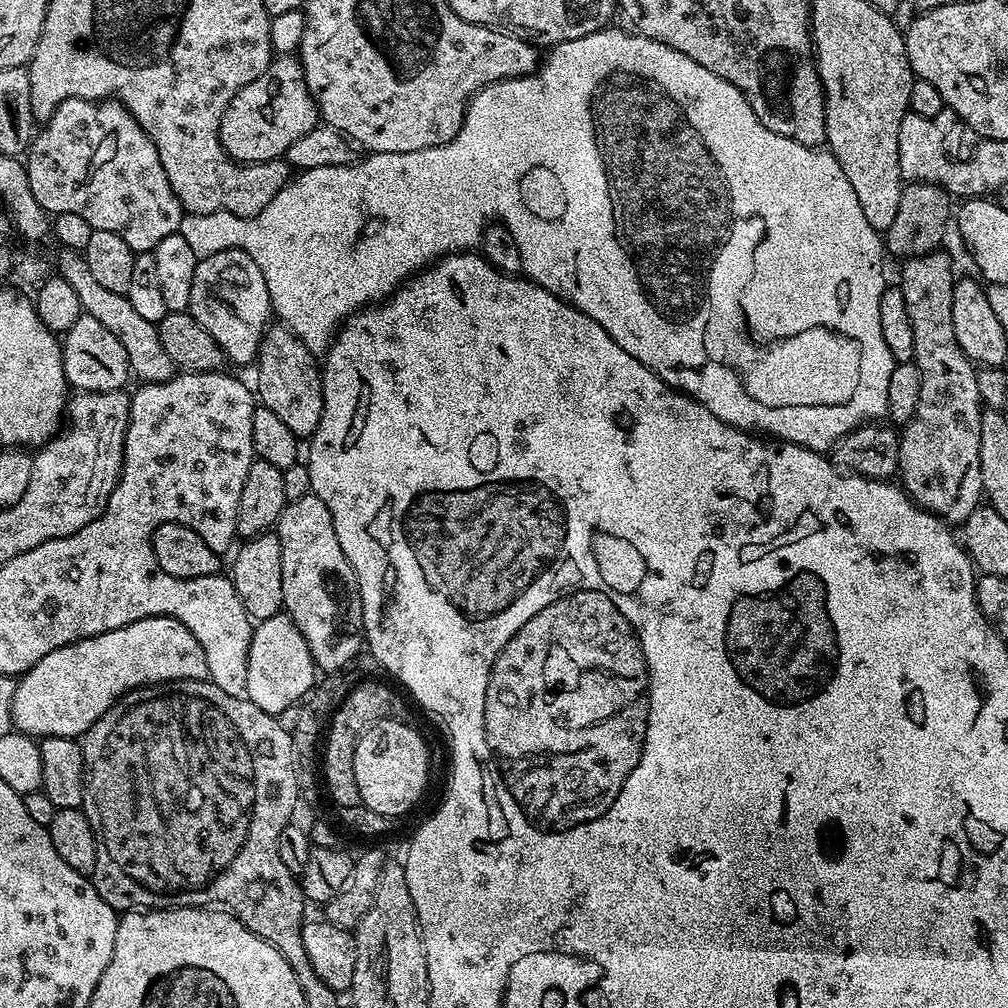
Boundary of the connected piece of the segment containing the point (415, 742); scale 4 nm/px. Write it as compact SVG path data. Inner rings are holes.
M392 719L377 720L360 736L354 750L354 782L358 782L360 803L370 810L378 810L378 814L399 818L423 798L428 788L428 744L410 725Z

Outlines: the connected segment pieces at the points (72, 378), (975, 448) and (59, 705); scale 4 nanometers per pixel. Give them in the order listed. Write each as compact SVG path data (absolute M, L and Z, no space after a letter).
M82 314L78 322L62 336L62 362L64 376L69 385L77 393L81 392L118 392L125 387L124 383L130 380L126 349L122 342L98 322L98 318Z
M944 250L909 257L903 264L898 286L903 292L913 327L915 354L912 360L922 374L922 387L917 409L900 434L898 478L901 487L917 505L945 518L947 523L962 524L979 507L984 496L979 461L982 405L975 365L958 346L954 333L953 286L956 276L952 274L952 260Z
M147 616L138 622L130 622L118 630L110 630L106 634L91 636L80 640L77 644L67 644L42 658L19 677L12 703L12 723L15 731L25 732L33 738L45 736L83 737L84 733L106 714L106 710L114 707L117 700L125 692L133 688L159 686L173 680L207 680L208 667L206 654L202 654L202 646L198 646L198 638L182 626L173 616Z

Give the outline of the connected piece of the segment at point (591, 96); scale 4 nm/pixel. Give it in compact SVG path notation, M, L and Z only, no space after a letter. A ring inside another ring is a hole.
M609 26L599 28L594 34L586 34L582 38L567 40L555 45L549 51L552 52L549 56L547 53L546 59L535 74L515 76L512 80L500 80L497 84L488 84L481 92L472 97L468 105L468 113L464 115L464 125L449 144L413 152L373 152L365 155L363 157L365 160L357 159L350 164L318 166L314 170L297 171L289 179L288 184L282 186L282 190L278 190L278 194L274 194L274 198L258 215L251 218L233 218L228 212L191 214L182 225L182 234L186 238L190 250L194 250L194 254L198 258L218 254L222 250L231 248L237 248L250 254L250 258L254 258L254 262L258 265L258 270L262 270L262 278L266 278L275 319L291 330L314 354L324 354L327 353L328 346L338 331L338 326L343 325L353 312L358 312L361 308L367 308L377 302L387 301L397 288L411 280L421 270L427 269L441 256L451 256L453 252L467 252L475 249L483 241L484 229L489 224L500 221L504 227L510 230L514 242L518 242L518 250L522 254L522 272L527 279L550 290L559 300L569 301L579 312L584 312L590 318L594 318L594 322L598 322L598 326L602 326L602 330L606 330L606 334L610 334L610 338L614 338L614 342L618 342L618 346L622 346L622 350L626 350L626 354L638 358L638 362L642 362L642 366L649 368L668 387L683 392L685 396L691 396L699 404L706 406L706 410L710 410L710 414L722 418L722 422L726 422L731 428L742 428L749 434L763 434L768 438L784 440L787 444L797 444L815 452L827 453L829 450L835 449L843 436L850 434L860 425L876 422L888 416L886 386L890 386L890 374L896 369L897 363L893 360L890 349L886 347L885 340L882 339L882 322L878 322L878 302L882 302L882 294L886 287L886 281L884 281L885 241L882 239L881 233L876 232L874 226L870 226L870 222L866 222L866 214L862 214L862 205L859 204L858 197L854 195L854 186L850 186L846 174L842 174L842 166L838 166L838 162L831 152L820 148L807 148L790 138L782 138L782 134L774 134L774 130L766 130L766 126L762 126L762 122L758 122L758 114L754 114L754 110L750 110L750 102L746 102L743 94L733 84L726 82L726 78L718 78L718 74L714 74L710 70L706 70L706 66L694 62L694 58L686 58L686 54L678 54L678 50L674 50L662 42L646 38L632 30L627 31L623 32L620 28Z

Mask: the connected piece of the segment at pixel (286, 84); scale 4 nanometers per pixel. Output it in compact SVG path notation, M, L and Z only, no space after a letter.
M280 54L254 82L236 90L220 119L220 144L239 164L279 160L302 134L310 134L318 127L319 120L320 112L304 81L299 59L292 54Z

